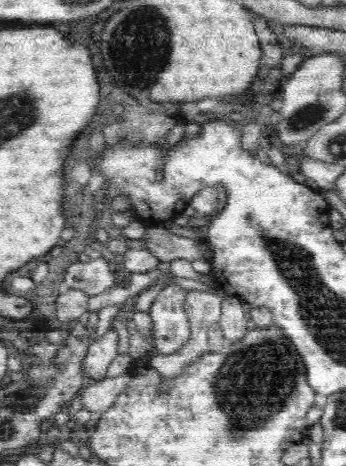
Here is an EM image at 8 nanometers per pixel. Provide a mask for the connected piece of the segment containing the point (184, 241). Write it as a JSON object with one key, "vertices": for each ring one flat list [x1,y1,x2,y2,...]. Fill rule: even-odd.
{"vertices":[[160,224,145,225,142,238,147,242,146,250,153,253,164,265,173,259,191,262,203,259,209,261,211,257,209,240,202,240,199,244,187,237,169,232,166,226]]}

